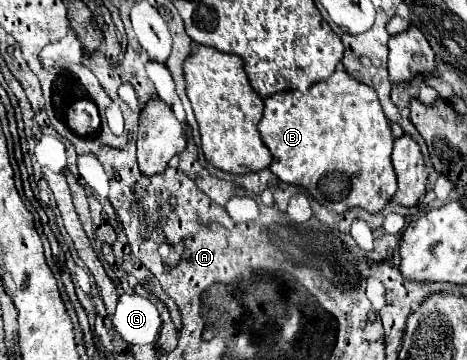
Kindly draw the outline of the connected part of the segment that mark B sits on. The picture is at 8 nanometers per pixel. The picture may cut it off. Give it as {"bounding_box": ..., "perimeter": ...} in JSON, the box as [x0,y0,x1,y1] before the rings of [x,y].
{"bounding_box":[258,67,396,213],"perimeter":[[[338,67],[328,79],[314,83],[306,93],[280,91],[264,99],[264,117],[258,123],[260,137],[272,153],[270,171],[284,183],[304,187],[322,207],[344,213],[350,207],[362,207],[368,213],[380,211],[396,193],[396,175],[390,163],[394,137],[390,123],[378,103],[372,87],[352,79]]]}

